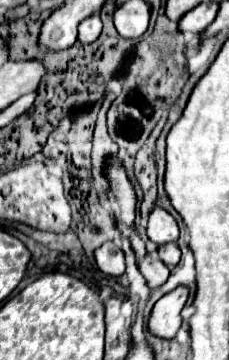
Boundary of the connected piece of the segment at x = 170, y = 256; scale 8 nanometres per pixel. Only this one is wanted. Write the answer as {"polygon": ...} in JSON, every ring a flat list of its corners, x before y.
{"polygon":[[174,242,172,244,164,244,158,250,160,250,160,258,168,264,168,268,178,264,178,260,180,260,180,248,178,248,178,244,174,244]]}

